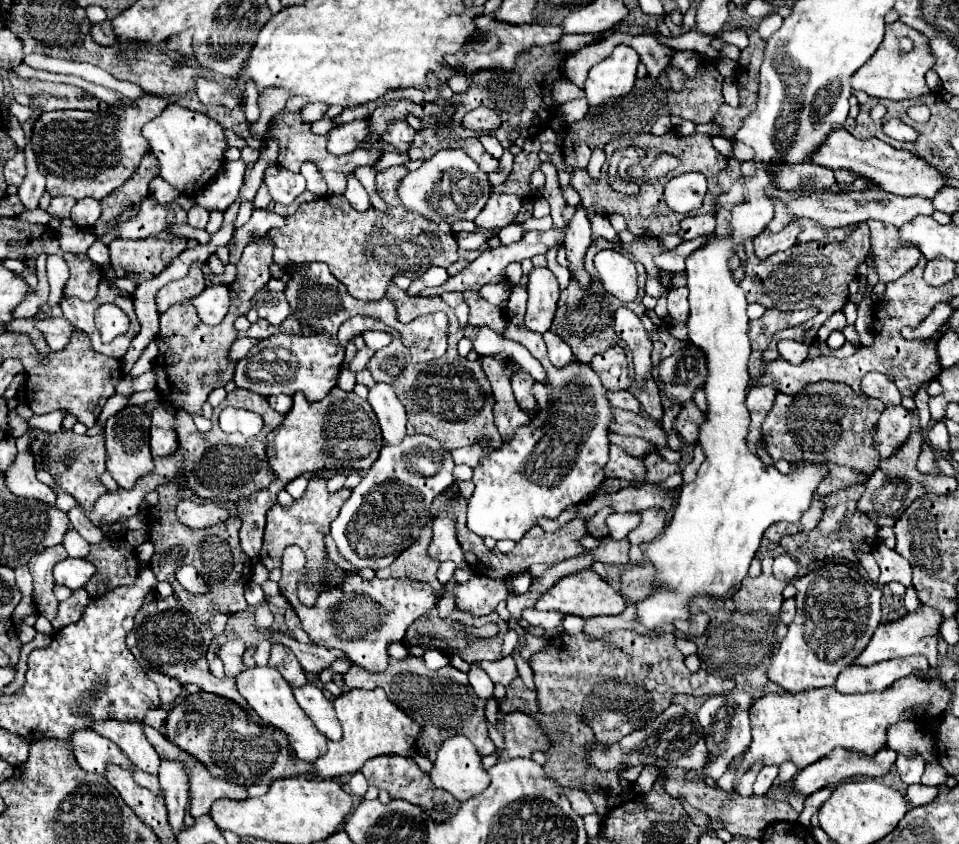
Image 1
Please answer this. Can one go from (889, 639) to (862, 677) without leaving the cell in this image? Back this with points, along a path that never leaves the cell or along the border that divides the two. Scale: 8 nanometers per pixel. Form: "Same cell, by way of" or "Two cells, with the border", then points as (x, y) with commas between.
Two cells, with the border (853, 664), (868, 667), (896, 658), (924, 655), (928, 659), (931, 670)

